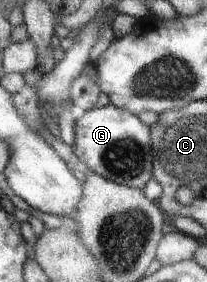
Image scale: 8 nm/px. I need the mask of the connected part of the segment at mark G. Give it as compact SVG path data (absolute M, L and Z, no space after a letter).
M110 104L93 107L74 121L73 132L72 153L92 173L141 190L151 179L151 128L138 120L137 115Z

